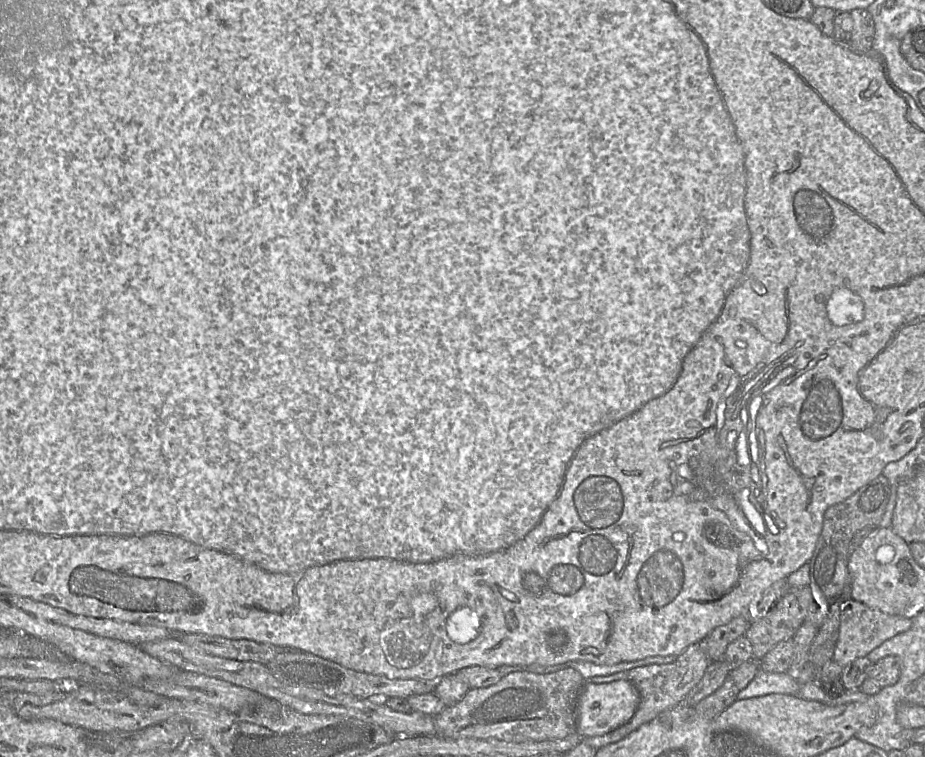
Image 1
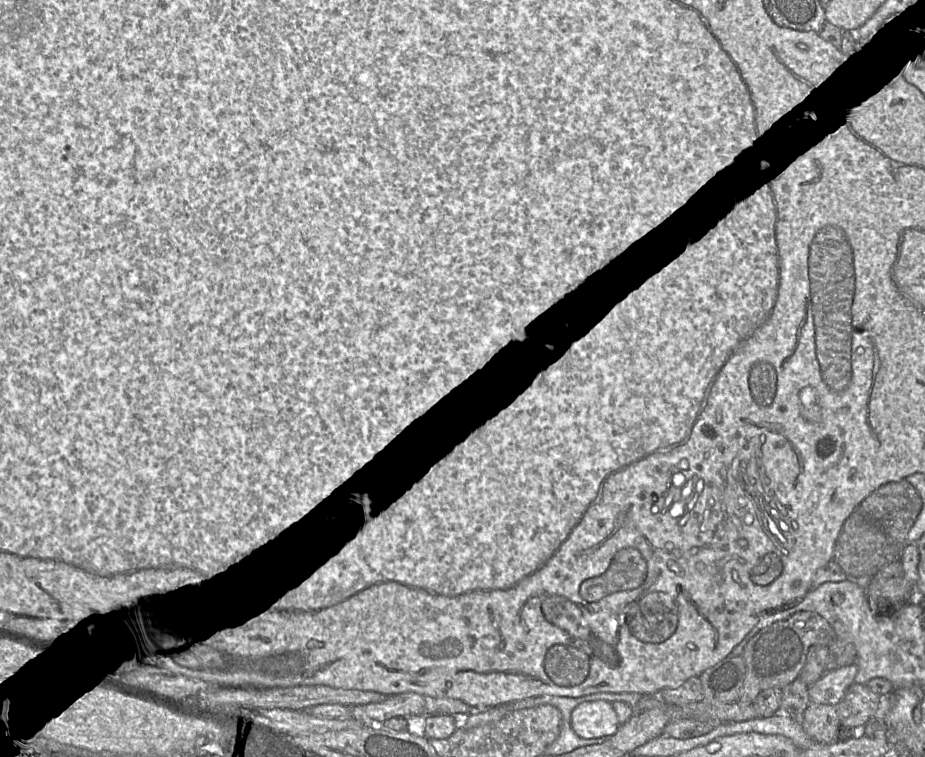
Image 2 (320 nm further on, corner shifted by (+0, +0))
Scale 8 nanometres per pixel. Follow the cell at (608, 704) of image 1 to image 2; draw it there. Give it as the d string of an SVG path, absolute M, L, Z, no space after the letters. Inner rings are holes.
M606 700L583 702L571 714L571 728L583 739L609 738L620 725L612 704Z

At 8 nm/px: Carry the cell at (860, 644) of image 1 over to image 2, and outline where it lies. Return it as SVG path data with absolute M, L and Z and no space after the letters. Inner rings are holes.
M856 663L829 670L812 686L808 687L810 703L836 706L854 683L858 671Z

